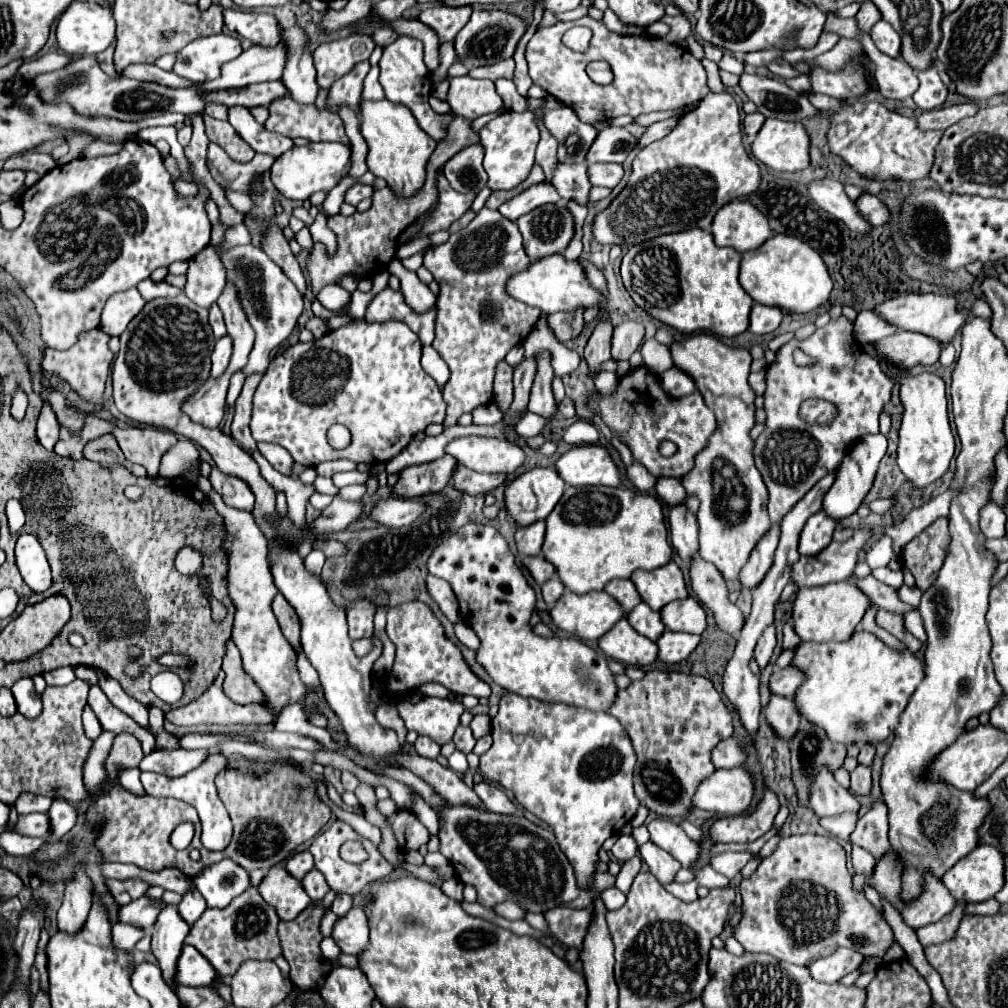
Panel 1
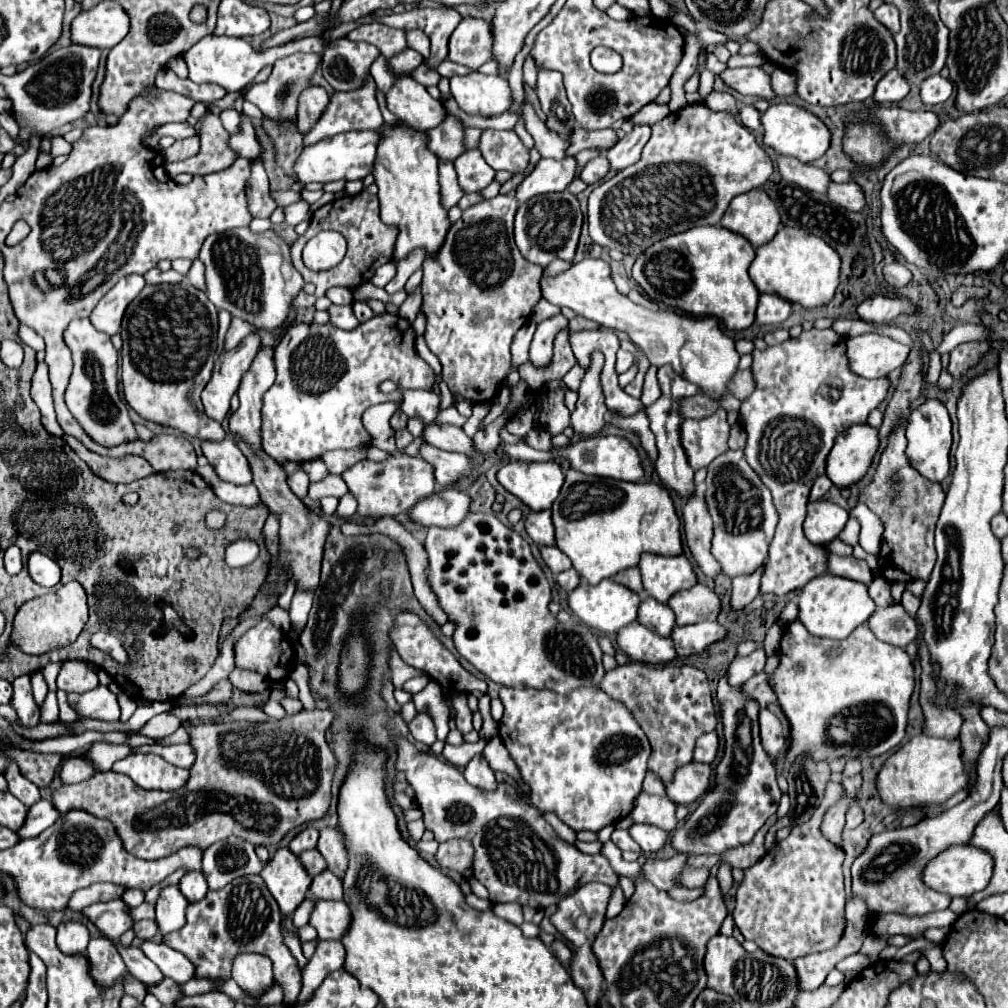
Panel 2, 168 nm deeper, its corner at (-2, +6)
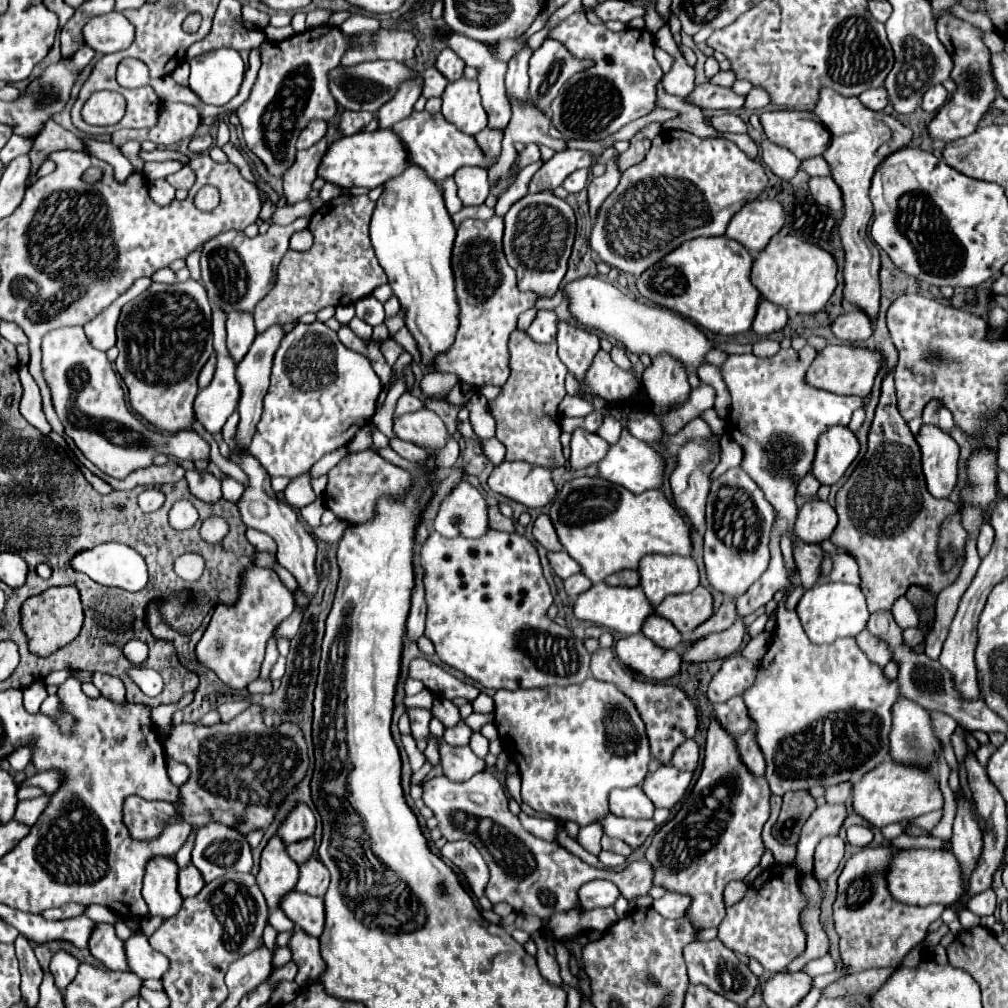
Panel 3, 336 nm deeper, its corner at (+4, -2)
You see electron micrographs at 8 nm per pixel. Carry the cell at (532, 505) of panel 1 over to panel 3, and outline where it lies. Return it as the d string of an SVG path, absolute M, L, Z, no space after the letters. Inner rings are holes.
M503 462L489 476L489 488L527 508L543 508L555 496L551 470L529 462Z

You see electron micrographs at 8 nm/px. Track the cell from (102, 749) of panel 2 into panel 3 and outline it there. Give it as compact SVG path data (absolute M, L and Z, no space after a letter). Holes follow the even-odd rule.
M47 770L31 776L31 778L27 778L27 780L23 780L21 784L17 784L17 788L25 788L25 786L38 786L46 793L53 793L61 786L61 782L59 782L59 772Z

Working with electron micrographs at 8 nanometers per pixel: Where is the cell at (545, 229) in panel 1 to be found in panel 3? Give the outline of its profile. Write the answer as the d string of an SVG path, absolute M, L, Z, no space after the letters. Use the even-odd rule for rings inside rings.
M551 192L527 194L505 214L503 250L509 266L517 272L517 286L535 292L539 298L555 296L567 272L567 260L575 236L575 214L571 206Z

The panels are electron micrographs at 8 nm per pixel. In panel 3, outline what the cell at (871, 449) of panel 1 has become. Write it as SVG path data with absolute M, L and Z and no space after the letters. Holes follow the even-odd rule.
M831 426L817 438L817 452L811 474L821 484L837 482L859 454L859 442L847 426Z

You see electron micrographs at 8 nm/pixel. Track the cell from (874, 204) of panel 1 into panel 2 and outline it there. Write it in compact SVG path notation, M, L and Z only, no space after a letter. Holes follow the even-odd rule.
M833 182L829 186L829 200L833 200L835 204L839 204L851 212L861 212L867 206L865 192L857 182L849 182L849 184Z

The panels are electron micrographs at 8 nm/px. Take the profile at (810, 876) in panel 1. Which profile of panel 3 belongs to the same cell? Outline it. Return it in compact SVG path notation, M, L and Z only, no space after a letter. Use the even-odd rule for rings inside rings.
M775 864L749 886L741 902L727 908L717 938L735 954L755 958L767 972L781 972L805 950L805 932L799 922L799 914L805 904L797 868Z

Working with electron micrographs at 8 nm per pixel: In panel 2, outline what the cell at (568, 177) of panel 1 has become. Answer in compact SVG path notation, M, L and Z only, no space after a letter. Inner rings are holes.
M527 104L525 106L525 126L531 132L533 140L535 140L535 148L539 150L541 158L567 158L567 140L561 138L559 134L551 132L535 114L533 106Z

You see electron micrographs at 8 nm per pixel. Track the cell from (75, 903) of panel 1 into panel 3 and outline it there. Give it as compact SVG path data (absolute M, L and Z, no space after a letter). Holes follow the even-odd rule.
M65 952L53 954L49 970L51 970L53 978L55 978L55 986L59 990L65 990L69 986L69 982L77 976L77 968L79 968L79 962L71 954L65 954Z

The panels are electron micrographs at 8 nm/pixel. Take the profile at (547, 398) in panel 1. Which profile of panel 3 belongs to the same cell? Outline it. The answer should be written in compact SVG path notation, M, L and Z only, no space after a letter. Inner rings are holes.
M539 310L527 332L535 342L543 342L543 344L555 342L555 336L557 336L555 312L553 310Z

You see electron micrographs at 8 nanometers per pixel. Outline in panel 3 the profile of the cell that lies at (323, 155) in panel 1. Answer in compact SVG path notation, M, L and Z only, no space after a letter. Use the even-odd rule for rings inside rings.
M373 130L373 132L357 132L353 136L343 136L337 142L333 142L327 154L323 156L317 174L341 188L365 186L371 190L399 176L405 168L409 168L409 164L411 164L409 154L405 154L405 146L401 146L401 138L397 138L397 134L393 134L391 130Z

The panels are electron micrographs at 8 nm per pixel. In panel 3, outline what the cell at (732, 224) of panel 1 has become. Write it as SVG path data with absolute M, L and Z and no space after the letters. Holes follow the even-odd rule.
M753 200L733 216L725 234L743 244L751 254L759 254L783 224L785 212L777 200Z

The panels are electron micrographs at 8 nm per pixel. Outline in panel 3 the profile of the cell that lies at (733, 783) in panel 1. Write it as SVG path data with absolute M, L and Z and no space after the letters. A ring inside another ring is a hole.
M661 766L643 780L643 792L657 808L673 808L683 800L691 776L691 772L679 772L675 766Z

